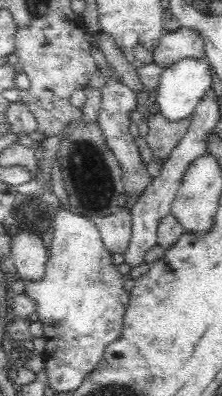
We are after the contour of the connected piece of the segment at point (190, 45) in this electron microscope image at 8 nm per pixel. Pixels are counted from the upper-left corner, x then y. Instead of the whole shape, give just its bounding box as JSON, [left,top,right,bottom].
[153,27,206,69]

